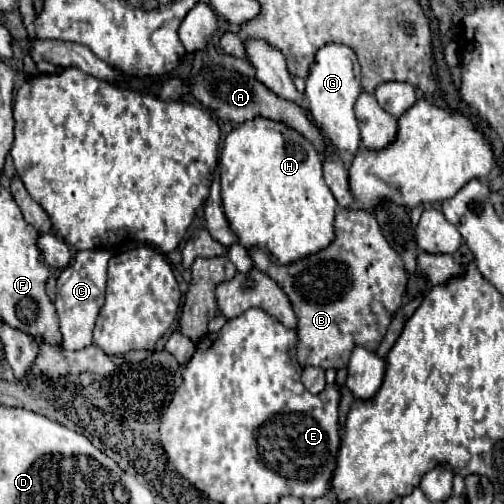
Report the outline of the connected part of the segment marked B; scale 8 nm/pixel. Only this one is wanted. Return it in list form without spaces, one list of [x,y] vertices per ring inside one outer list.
[[[354,208],[340,210],[336,214],[334,226],[336,226],[336,240],[328,248],[324,248],[316,254],[310,254],[306,258],[300,258],[296,262],[290,262],[290,264],[276,264],[272,260],[272,256],[268,256],[258,246],[246,248],[254,266],[258,270],[264,270],[264,274],[268,274],[286,292],[286,296],[292,302],[294,314],[298,318],[296,358],[298,358],[300,366],[316,366],[316,368],[324,368],[324,370],[346,368],[350,362],[352,348],[356,344],[364,346],[368,350],[376,350],[380,346],[380,342],[384,340],[386,330],[392,322],[394,312],[402,304],[402,296],[404,296],[406,282],[408,282],[402,258],[388,246],[386,238],[380,234],[380,226],[376,226],[376,218],[372,212],[354,210]]]

